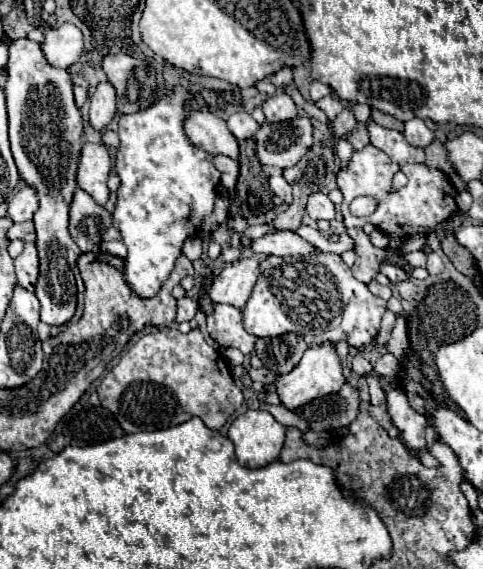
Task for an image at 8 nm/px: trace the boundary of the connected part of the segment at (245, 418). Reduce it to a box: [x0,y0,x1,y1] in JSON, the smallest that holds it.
[228,411,286,469]

